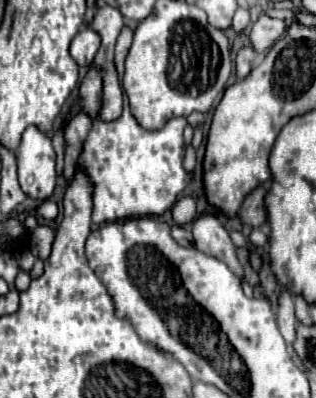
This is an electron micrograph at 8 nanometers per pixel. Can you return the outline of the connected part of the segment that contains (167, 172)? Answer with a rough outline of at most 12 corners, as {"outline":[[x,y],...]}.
{"outline":[[95,65],[79,95],[93,121],[77,161],[93,223],[161,215],[189,183],[185,117],[157,131],[101,121]]}

